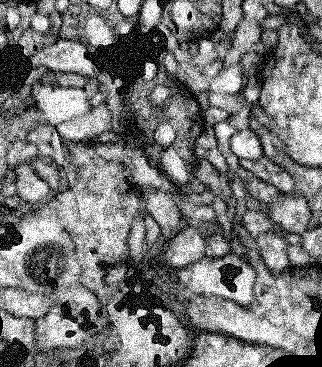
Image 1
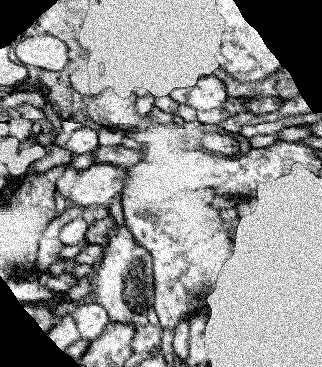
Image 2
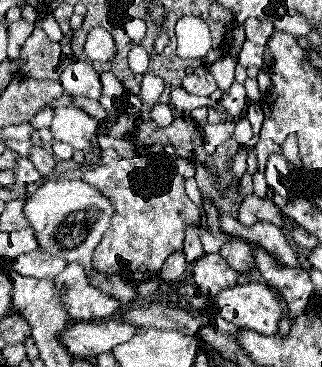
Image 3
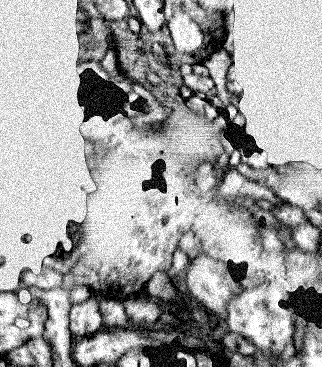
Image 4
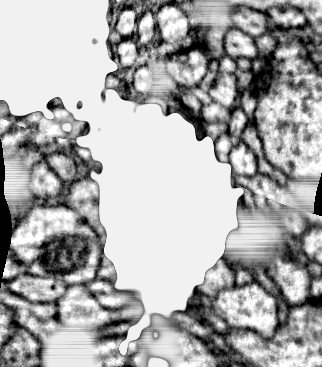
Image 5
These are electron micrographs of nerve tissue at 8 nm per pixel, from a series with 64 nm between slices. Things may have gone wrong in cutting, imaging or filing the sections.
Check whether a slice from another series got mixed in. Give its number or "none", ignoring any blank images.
none

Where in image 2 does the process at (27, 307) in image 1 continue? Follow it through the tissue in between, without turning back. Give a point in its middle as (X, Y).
(145, 340)

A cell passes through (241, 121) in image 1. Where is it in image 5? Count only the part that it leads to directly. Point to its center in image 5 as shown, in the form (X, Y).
(239, 121)

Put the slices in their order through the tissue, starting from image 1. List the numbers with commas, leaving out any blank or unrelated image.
1, 5, 3, 4, 2

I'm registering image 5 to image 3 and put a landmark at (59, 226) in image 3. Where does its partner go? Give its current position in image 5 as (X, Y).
(53, 250)

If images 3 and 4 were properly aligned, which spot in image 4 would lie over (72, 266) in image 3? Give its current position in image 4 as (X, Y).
(62, 281)

